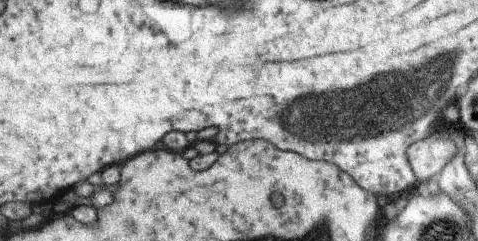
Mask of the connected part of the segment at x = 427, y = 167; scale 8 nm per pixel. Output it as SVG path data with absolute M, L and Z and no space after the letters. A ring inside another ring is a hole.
M442 131L415 142L408 149L408 158L419 181L440 175L450 160L458 153L456 144Z

